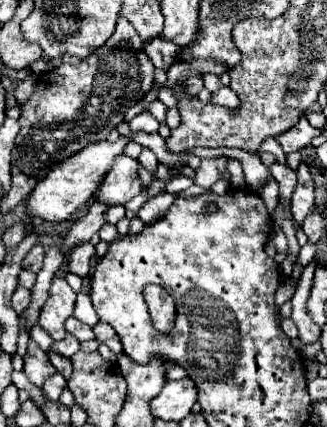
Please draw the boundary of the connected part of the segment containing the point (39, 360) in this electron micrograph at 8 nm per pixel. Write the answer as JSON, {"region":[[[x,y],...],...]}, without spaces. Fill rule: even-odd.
{"region":[[[29,341],[27,353],[25,353],[23,361],[25,361],[25,365],[23,365],[25,375],[27,375],[29,381],[35,383],[37,387],[43,385],[43,379],[45,379],[47,375],[53,375],[53,373],[55,373],[55,367],[49,363],[47,353],[45,353],[35,341]]]}

